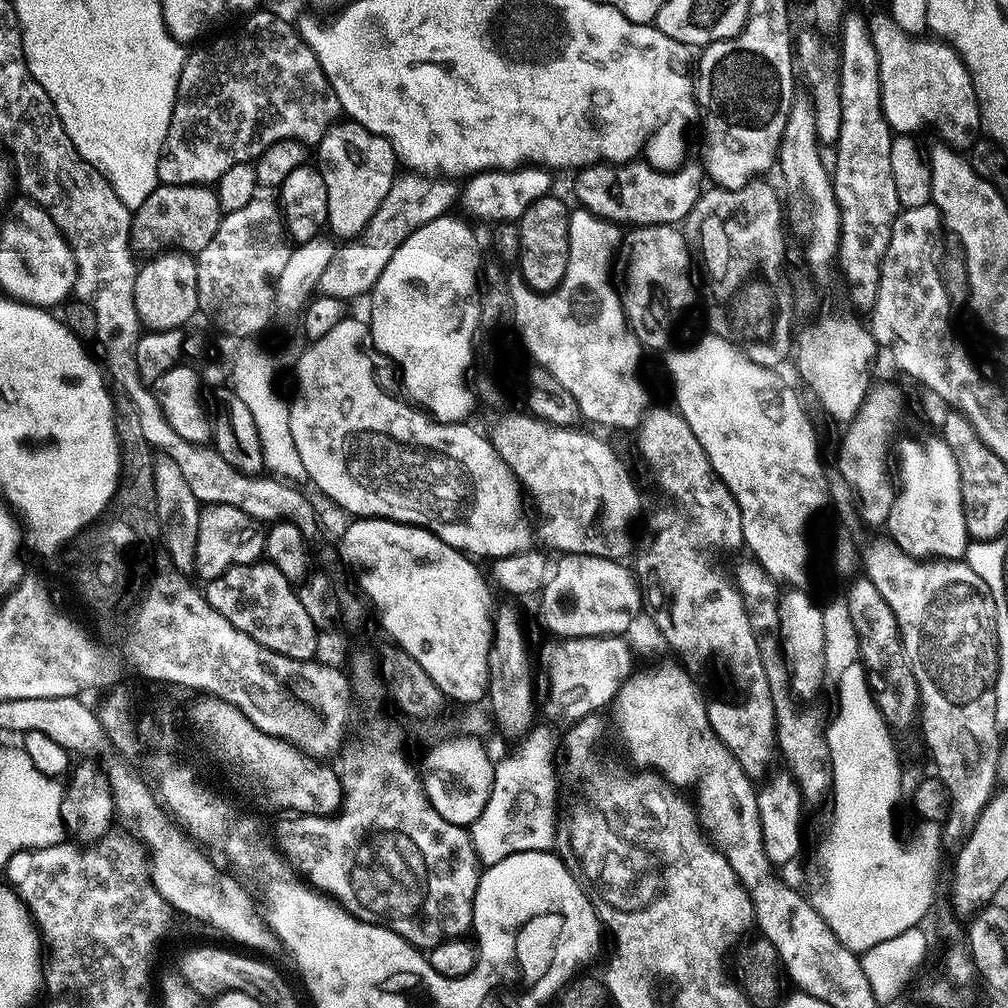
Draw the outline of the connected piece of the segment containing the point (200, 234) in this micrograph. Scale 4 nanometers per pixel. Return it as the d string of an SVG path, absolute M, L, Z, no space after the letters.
M160 184L132 213L132 247L137 253L159 254L179 248L195 254L218 234L222 209L211 187L202 184Z

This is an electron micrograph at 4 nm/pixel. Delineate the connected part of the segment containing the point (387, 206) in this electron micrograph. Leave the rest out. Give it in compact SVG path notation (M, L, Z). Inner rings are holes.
M413 172L397 175L395 182L390 186L389 193L382 200L382 206L375 211L366 231L361 235L360 240L363 244L348 242L335 251L328 268L320 278L319 291L325 296L332 296L345 302L362 295L365 297L371 293L382 270L386 268L386 263L390 262L395 250L398 250L398 246L426 222L447 215L459 198L460 186L453 179L441 176L430 177Z

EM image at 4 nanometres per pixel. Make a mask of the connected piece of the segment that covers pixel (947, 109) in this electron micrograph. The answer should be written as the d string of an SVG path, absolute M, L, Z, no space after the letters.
M887 11L876 12L867 17L868 34L878 52L878 70L882 88L882 110L893 133L917 134L923 128L936 128L941 141L949 148L971 149L982 136L980 122L980 103L974 90L974 82L968 73L968 66L962 62L960 53L951 44L927 35L912 35L894 20Z

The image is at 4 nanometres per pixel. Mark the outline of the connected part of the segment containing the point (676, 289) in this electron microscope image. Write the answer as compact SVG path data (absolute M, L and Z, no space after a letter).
M642 224L627 233L626 248L628 244L628 273L624 276L622 284L622 299L624 302L624 316L633 334L640 339L641 345L648 348L669 347L668 339L672 336L672 327L687 314L692 308L692 303L697 303L698 288L692 285L693 257L684 240L683 231L675 224Z

